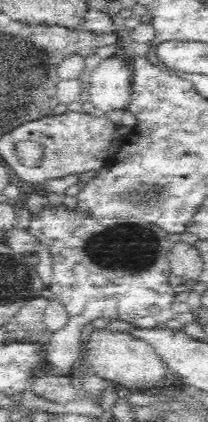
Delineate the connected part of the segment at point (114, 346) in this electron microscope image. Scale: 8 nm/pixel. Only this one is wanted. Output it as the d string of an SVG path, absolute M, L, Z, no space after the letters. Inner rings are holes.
M107 326L103 329L93 328L93 331L89 333L86 349L88 351L86 363L95 374L115 386L138 391L140 388L149 389L153 385L161 385L168 379L169 370L155 354L154 348L131 332L113 332Z

